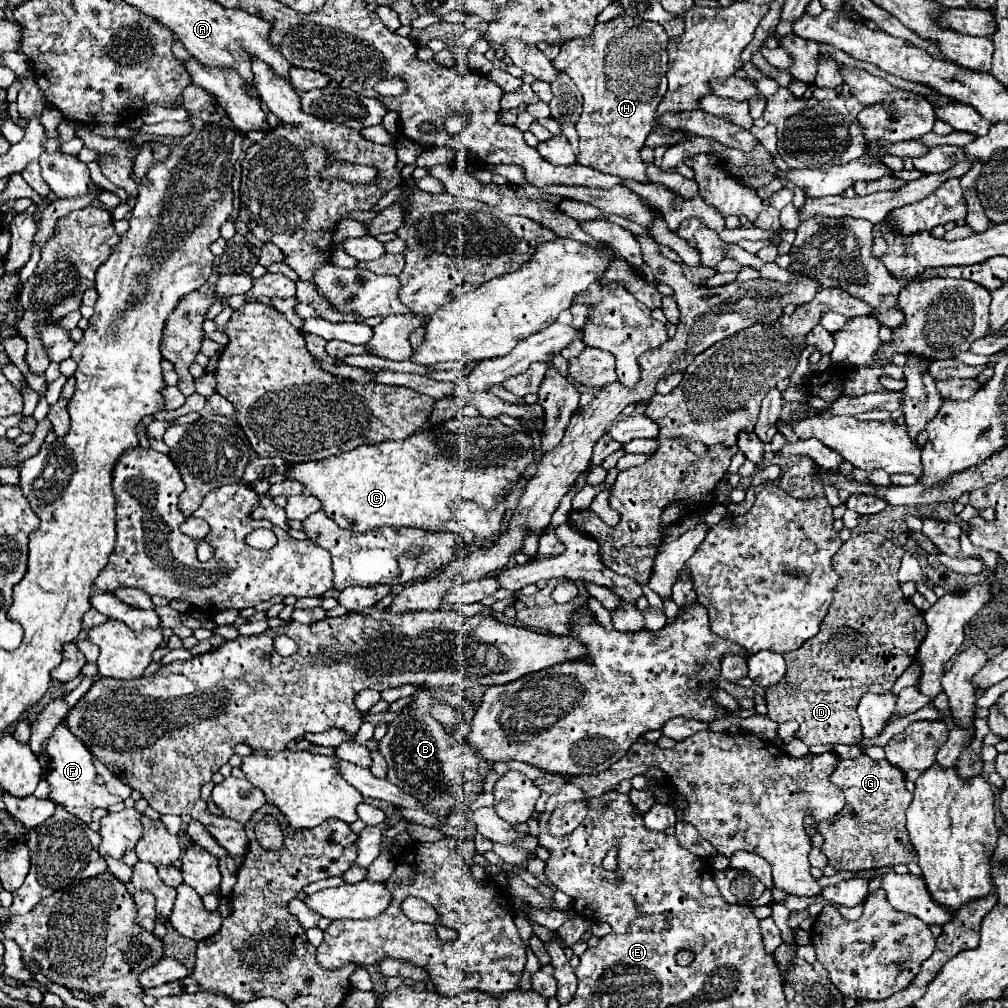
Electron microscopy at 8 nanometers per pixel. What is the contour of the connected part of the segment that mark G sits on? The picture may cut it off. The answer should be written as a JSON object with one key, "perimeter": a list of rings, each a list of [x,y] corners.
{"perimeter":[[[868,755],[852,761],[840,761],[832,773],[832,783],[844,791],[846,805],[833,821],[822,821],[818,830],[824,837],[822,851],[838,871],[876,871],[896,863],[908,865],[910,873],[920,875],[916,853],[908,841],[906,809],[912,793],[904,787],[904,773],[886,759],[876,763]]]}

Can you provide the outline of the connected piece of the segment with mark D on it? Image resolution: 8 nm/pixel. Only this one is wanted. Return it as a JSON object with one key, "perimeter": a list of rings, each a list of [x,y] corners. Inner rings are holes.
{"perimeter":[[[860,533],[848,539],[834,555],[834,569],[840,575],[840,585],[834,593],[834,603],[820,625],[820,633],[808,639],[798,651],[784,655],[788,671],[784,679],[766,691],[768,717],[776,723],[798,721],[798,739],[806,745],[856,745],[862,741],[862,725],[856,713],[858,701],[864,693],[884,693],[892,689],[896,679],[916,659],[918,647],[926,637],[926,623],[922,611],[902,595],[898,583],[898,569],[904,549],[878,533]]]}

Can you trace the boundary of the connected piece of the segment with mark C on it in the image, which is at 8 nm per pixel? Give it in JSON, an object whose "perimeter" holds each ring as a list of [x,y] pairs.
{"perimeter":[[[458,417],[442,423],[436,429],[414,433],[404,441],[384,441],[378,445],[362,445],[348,453],[312,461],[294,463],[288,469],[288,477],[304,485],[304,493],[314,495],[322,503],[322,511],[340,527],[364,533],[382,525],[390,527],[426,527],[434,531],[448,531],[452,519],[452,503],[456,497],[476,501],[480,507],[490,509],[496,505],[496,497],[510,491],[512,483],[534,461],[532,437],[522,435],[498,419],[486,417]]]}

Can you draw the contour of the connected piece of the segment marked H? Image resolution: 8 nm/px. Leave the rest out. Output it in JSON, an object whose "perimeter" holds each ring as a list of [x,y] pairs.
{"perimeter":[[[618,17],[618,19],[612,19],[612,21],[606,21],[606,23],[596,23],[594,31],[586,37],[578,37],[578,39],[572,39],[568,43],[564,43],[560,47],[560,55],[554,59],[554,67],[568,73],[572,77],[572,81],[576,83],[576,87],[580,89],[580,93],[584,95],[584,111],[582,115],[578,117],[576,121],[576,131],[580,135],[580,153],[578,153],[578,163],[584,165],[584,167],[592,167],[600,173],[610,173],[610,175],[618,175],[622,179],[632,179],[632,181],[638,181],[638,183],[650,183],[648,175],[646,175],[646,165],[640,157],[640,149],[644,147],[644,141],[648,137],[648,133],[652,131],[652,125],[654,125],[654,113],[656,113],[656,107],[658,103],[662,101],[664,97],[664,91],[666,91],[666,65],[668,65],[668,51],[666,51],[666,43],[668,43],[668,35],[666,31],[658,25],[658,23],[652,23],[652,21],[644,21],[642,17]]]}

